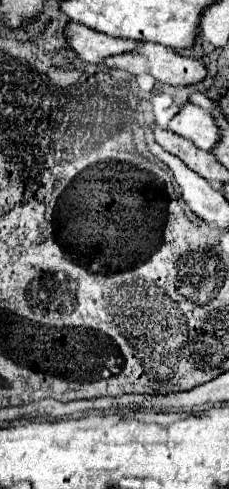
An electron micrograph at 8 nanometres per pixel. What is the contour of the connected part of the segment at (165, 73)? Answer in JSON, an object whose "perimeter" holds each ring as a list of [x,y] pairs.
{"perimeter":[[[140,42],[140,50],[134,50],[134,54],[108,58],[102,66],[120,68],[130,74],[152,74],[160,84],[168,86],[192,86],[200,84],[208,76],[202,60],[180,56],[172,48],[154,42]]]}

